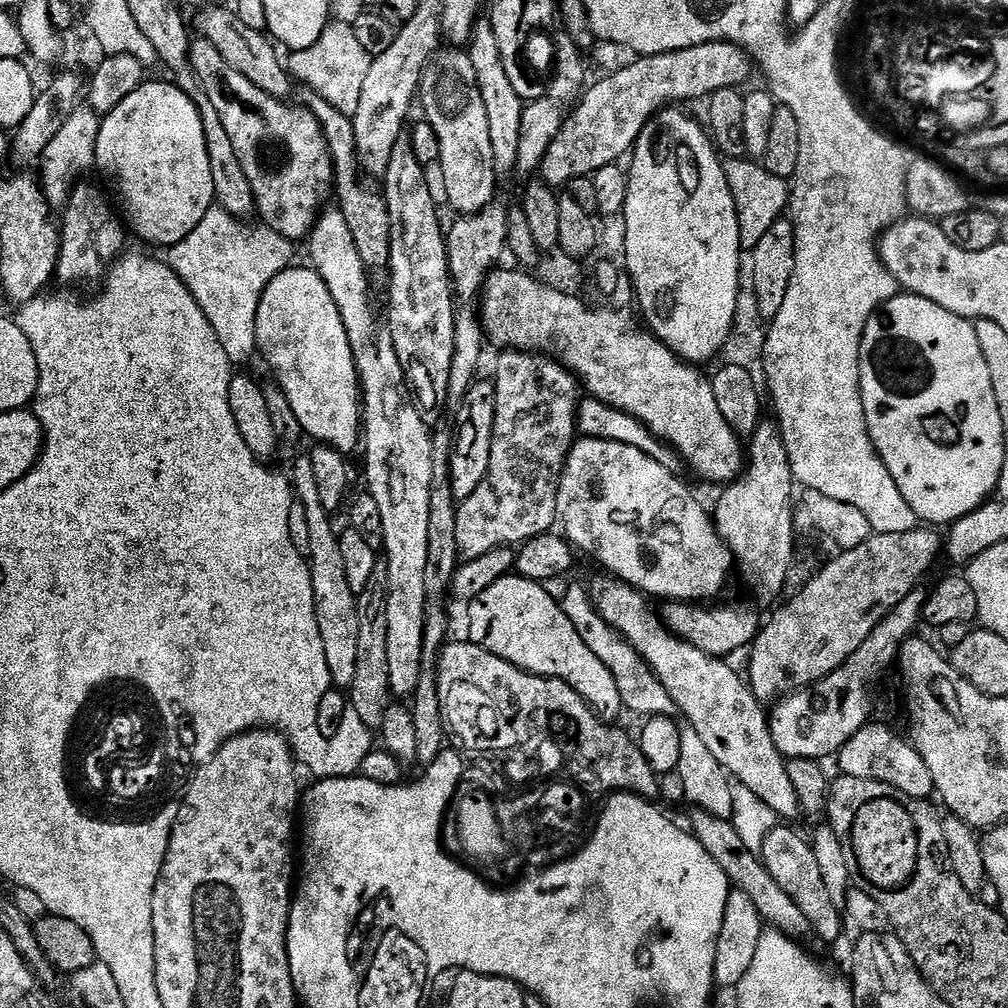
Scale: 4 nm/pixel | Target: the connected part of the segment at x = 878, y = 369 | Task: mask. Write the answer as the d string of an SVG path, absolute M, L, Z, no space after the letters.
M898 294L890 298L868 319L866 330L862 334L860 393L870 438L886 470L890 470L890 478L894 478L898 490L902 490L902 498L906 498L910 510L914 510L917 521L928 526L940 526L936 524L951 526L966 514L978 510L999 489L1002 462L1006 459L1006 452L1004 452L1006 430L1002 426L1002 410L998 410L998 398L994 398L994 381L990 378L990 366L986 366L986 358L978 346L978 334L973 321L964 320L958 314L950 314L950 310L942 310L938 302L930 302L921 296Z

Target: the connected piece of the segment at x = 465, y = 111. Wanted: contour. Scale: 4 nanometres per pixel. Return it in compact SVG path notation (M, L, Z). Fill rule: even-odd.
M444 46L433 58L420 80L420 104L424 107L423 119L438 134L439 164L446 177L448 204L456 214L481 212L493 203L498 173L494 166L494 146L490 146L490 125L486 118L486 105L482 103L482 90L478 90L478 77L474 75L474 62L467 51L456 46Z

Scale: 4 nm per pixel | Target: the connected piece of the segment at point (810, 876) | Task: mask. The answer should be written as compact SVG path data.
M778 826L774 830L770 830L770 834L759 852L759 857L763 860L770 878L774 878L774 882L784 884L786 880L784 884L786 894L790 894L790 898L794 898L794 906L798 906L798 910L802 910L802 914L806 914L812 927L811 935L825 940L828 944L834 943L843 934L844 928L846 929L846 920L842 915L842 910L834 906L830 893L823 884L822 874L820 874L818 861L814 859L811 843L805 837L803 840L792 829L792 826Z

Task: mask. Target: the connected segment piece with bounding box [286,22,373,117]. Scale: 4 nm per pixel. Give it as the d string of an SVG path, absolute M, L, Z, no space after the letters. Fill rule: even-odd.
M329 22L322 30L318 42L314 42L314 46L306 46L306 50L292 52L289 57L286 60L286 67L293 81L300 83L301 80L304 88L314 90L322 98L326 98L330 106L342 110L342 114L354 116L358 110L358 102L361 101L362 86L365 85L373 56L358 42L351 23Z

